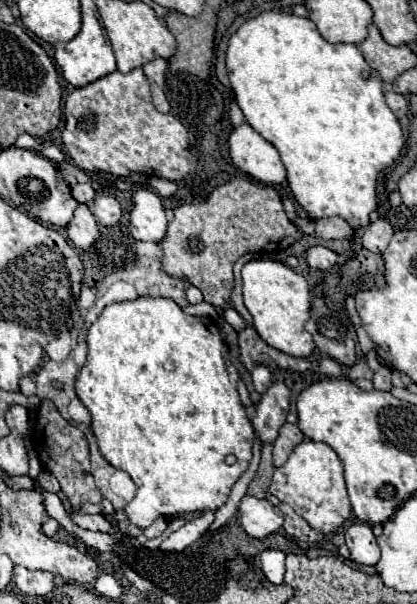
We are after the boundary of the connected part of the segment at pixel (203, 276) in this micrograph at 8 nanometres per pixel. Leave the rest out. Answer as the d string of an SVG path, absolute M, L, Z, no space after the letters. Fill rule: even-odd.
M233 179L211 191L205 203L179 205L159 247L163 251L161 269L189 281L201 289L207 303L223 309L229 305L233 291L233 265L246 253L263 254L287 249L297 241L299 233L283 211L279 193L263 183L249 179Z

